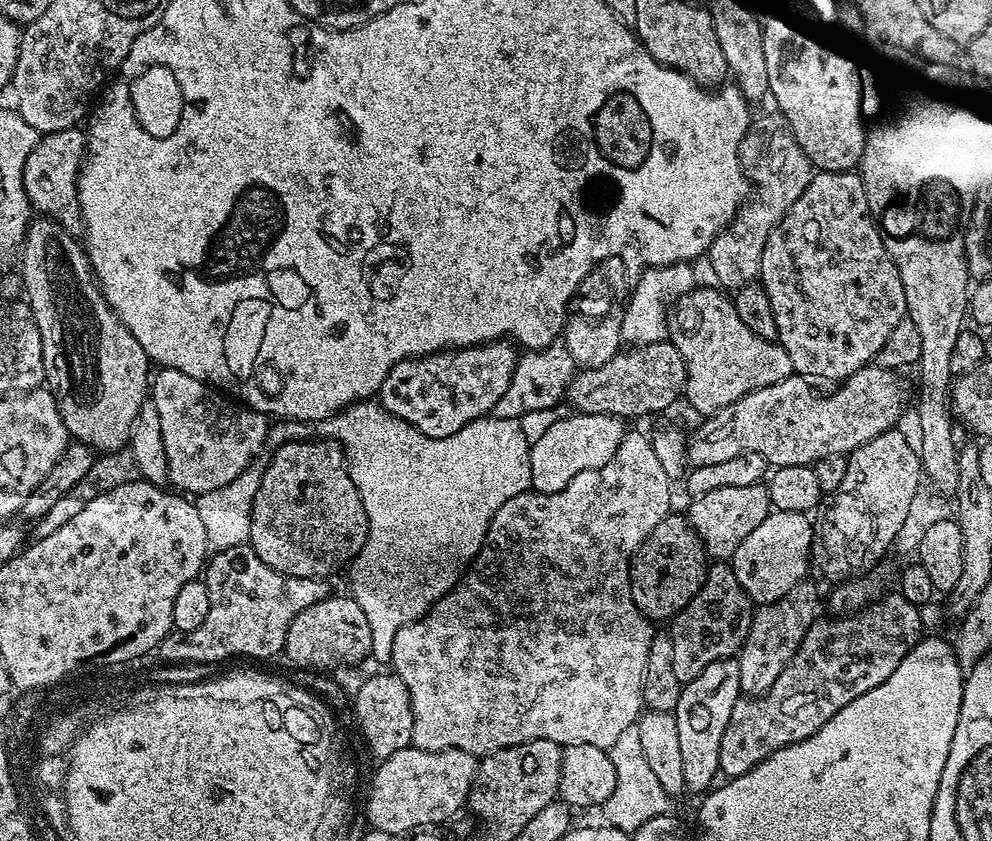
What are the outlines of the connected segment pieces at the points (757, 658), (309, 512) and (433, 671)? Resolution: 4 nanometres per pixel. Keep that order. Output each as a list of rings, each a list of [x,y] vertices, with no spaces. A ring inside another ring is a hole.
[[[805,578],[790,594],[786,594],[778,602],[759,605],[753,611],[750,630],[746,634],[746,642],[738,653],[738,674],[740,675],[740,691],[745,697],[764,696],[770,686],[786,670],[790,658],[798,650],[802,638],[810,630],[810,626],[818,619],[821,604],[820,592],[811,584],[811,579]]]
[[[301,438],[298,440],[289,440],[275,449],[276,453],[268,460],[268,465],[263,465],[260,474],[260,485],[258,486],[258,494],[254,494],[254,502],[252,503],[252,517],[250,518],[250,534],[248,535],[248,543],[252,545],[254,554],[258,554],[258,558],[262,558],[262,562],[266,562],[266,566],[270,566],[274,570],[278,570],[287,576],[294,578],[328,578],[331,572],[347,569],[355,560],[356,555],[362,550],[362,546],[368,537],[368,519],[366,518],[366,510],[362,506],[362,498],[358,494],[358,490],[354,486],[354,482],[348,473],[348,465],[344,459],[344,451],[340,449],[340,445],[335,442],[329,442],[323,438]]]
[[[628,434],[606,466],[578,474],[578,478],[557,492],[529,490],[518,494],[510,498],[510,502],[506,502],[498,514],[494,514],[480,552],[460,581],[441,600],[436,601],[421,620],[402,626],[402,630],[394,634],[390,668],[398,678],[402,678],[402,682],[406,682],[406,690],[410,694],[410,706],[414,714],[411,747],[431,752],[466,750],[477,758],[531,740],[549,740],[561,746],[585,744],[607,750],[614,746],[614,742],[618,742],[627,728],[639,721],[644,702],[642,678],[646,674],[646,658],[650,654],[654,628],[632,601],[630,565],[654,526],[658,526],[658,522],[662,522],[662,518],[673,511],[672,488],[668,484],[671,484],[670,477],[666,470],[662,470],[662,462],[658,462],[651,439],[647,435]]]

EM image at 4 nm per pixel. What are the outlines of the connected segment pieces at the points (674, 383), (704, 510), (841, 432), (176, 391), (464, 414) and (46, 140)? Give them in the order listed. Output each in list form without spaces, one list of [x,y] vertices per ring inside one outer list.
[[[663,339],[656,344],[621,350],[604,366],[577,371],[569,382],[566,400],[580,414],[606,414],[621,418],[652,416],[655,412],[666,411],[676,399],[681,399],[687,377],[682,354]]]
[[[763,483],[754,486],[722,486],[722,490],[710,490],[710,494],[695,497],[691,503],[692,509],[686,512],[687,519],[704,543],[705,552],[716,562],[731,558],[738,546],[742,546],[746,534],[751,534],[773,511],[768,489]]]
[[[875,366],[859,368],[853,376],[849,376],[847,380],[837,383],[833,392],[827,392],[827,387],[821,386],[817,381],[807,376],[797,376],[795,374],[786,377],[782,382],[778,382],[774,386],[766,386],[754,390],[750,394],[746,394],[742,398],[738,398],[738,402],[734,402],[730,406],[726,406],[721,412],[716,412],[713,416],[701,419],[700,425],[693,430],[692,436],[686,440],[686,460],[692,468],[698,466],[711,466],[718,462],[727,462],[730,458],[738,458],[742,454],[749,452],[750,454],[762,454],[762,458],[769,466],[781,468],[782,466],[802,466],[815,464],[818,458],[826,458],[830,454],[851,454],[858,446],[862,446],[866,442],[870,442],[870,438],[874,438],[883,432],[891,432],[897,427],[896,424],[900,420],[900,415],[904,412],[904,407],[908,404],[908,384],[903,380],[900,372],[891,372],[890,370],[882,370]]]
[[[160,368],[157,373],[150,380],[150,399],[154,406],[158,406],[158,419],[162,422],[162,446],[166,450],[168,479],[173,489],[184,494],[218,490],[234,482],[238,474],[253,467],[255,460],[252,459],[270,440],[270,420],[265,413],[233,402],[212,385],[203,384],[198,378],[190,378],[190,374],[182,374],[182,370]]]
[[[502,339],[491,340],[487,344],[471,344],[469,348],[431,352],[428,356],[414,356],[403,360],[392,367],[390,374],[386,374],[378,393],[378,403],[387,412],[414,426],[414,430],[430,438],[450,438],[450,434],[458,434],[462,426],[481,420],[483,416],[494,412],[498,400],[506,394],[511,379],[514,378],[518,363],[515,351],[517,352],[517,349],[507,339]]]
[[[83,127],[45,132],[37,139],[34,150],[30,150],[30,158],[26,158],[26,166],[22,170],[22,182],[29,205],[35,211],[37,208],[41,217],[58,221],[77,238],[84,235],[84,219],[78,202],[78,178],[85,155],[86,132]]]

